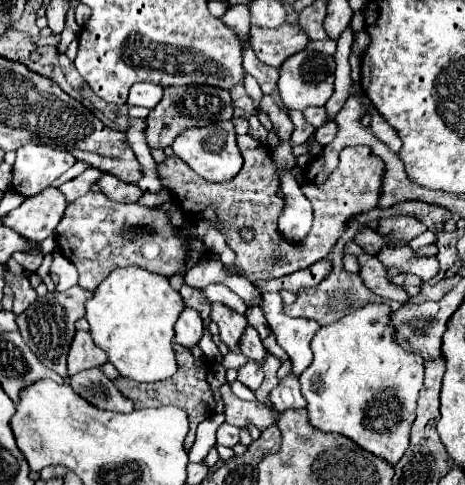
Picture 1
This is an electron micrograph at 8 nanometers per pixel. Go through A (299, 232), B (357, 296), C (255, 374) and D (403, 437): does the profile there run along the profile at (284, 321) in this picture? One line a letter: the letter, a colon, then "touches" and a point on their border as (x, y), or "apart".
A: apart
B: touches (300, 317)
C: apart
D: touches (311, 350)

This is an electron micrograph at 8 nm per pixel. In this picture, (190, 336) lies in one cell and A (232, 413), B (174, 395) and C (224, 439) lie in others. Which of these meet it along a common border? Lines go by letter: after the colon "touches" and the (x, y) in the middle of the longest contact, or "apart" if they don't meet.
A: apart
B: touches (181, 345)
C: apart

